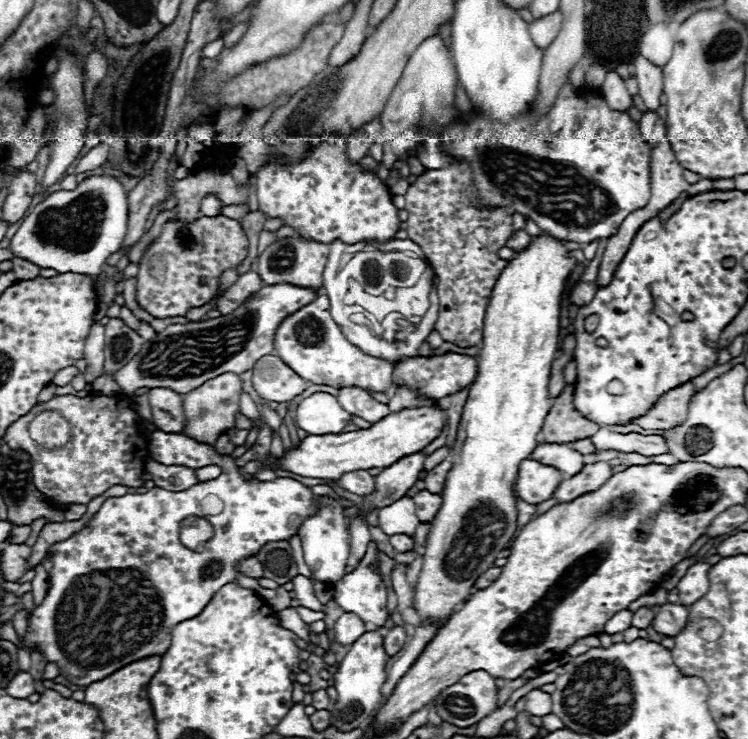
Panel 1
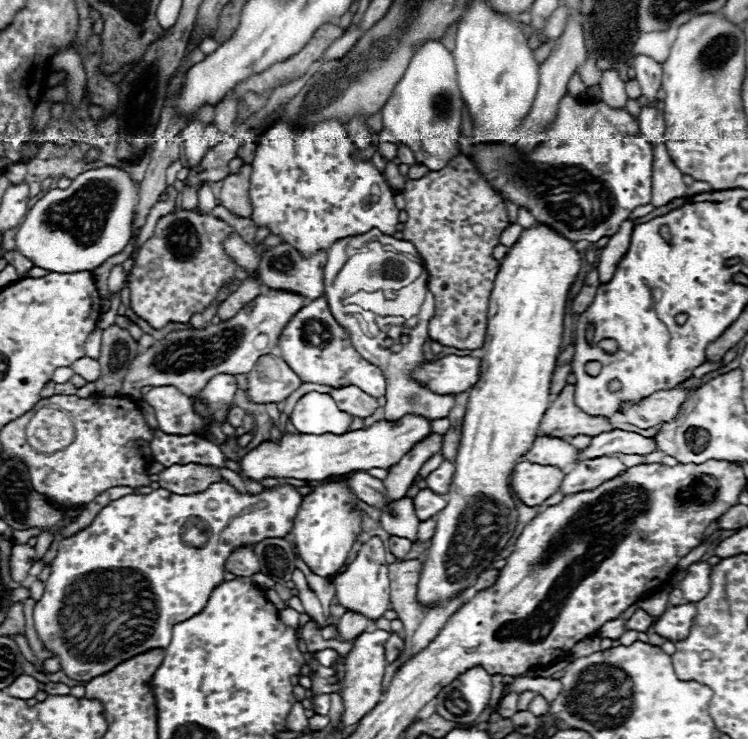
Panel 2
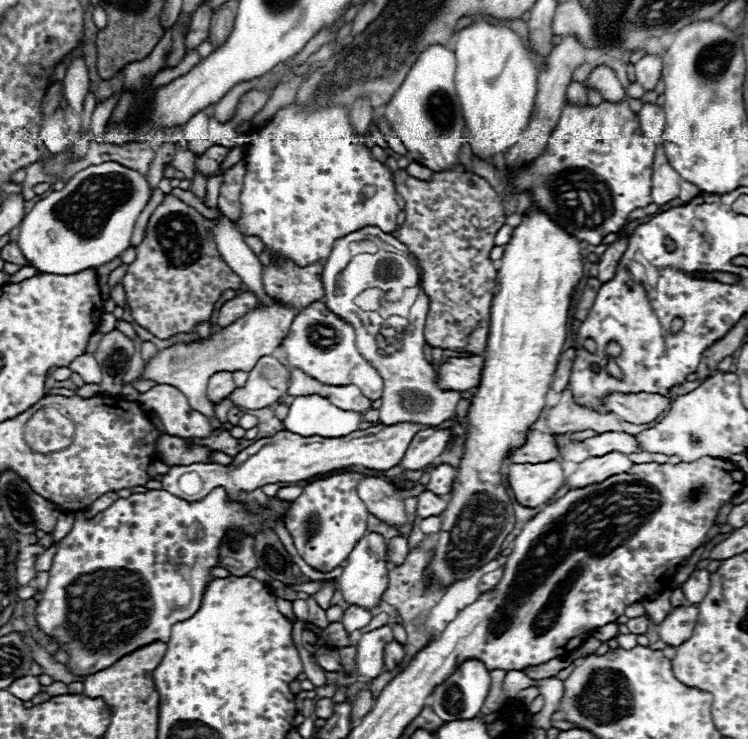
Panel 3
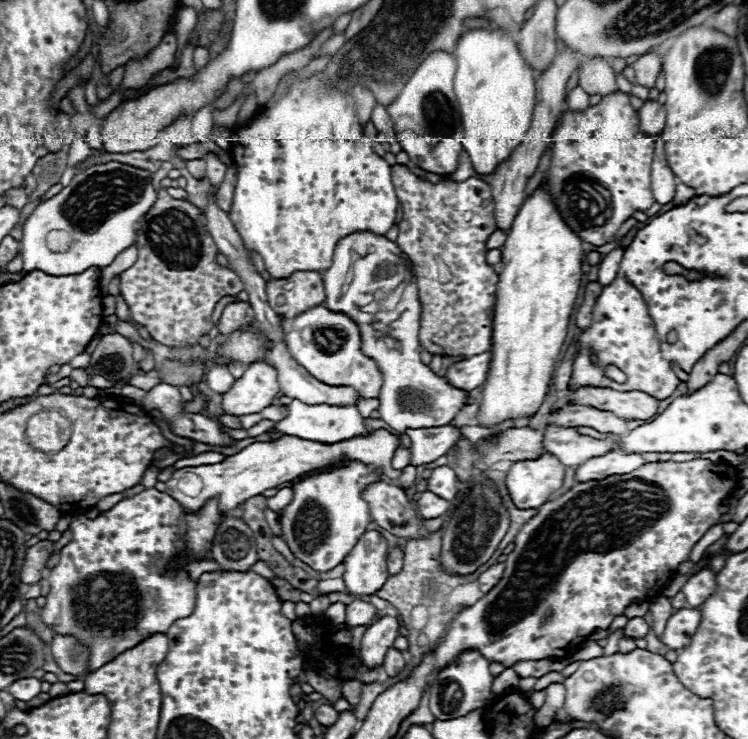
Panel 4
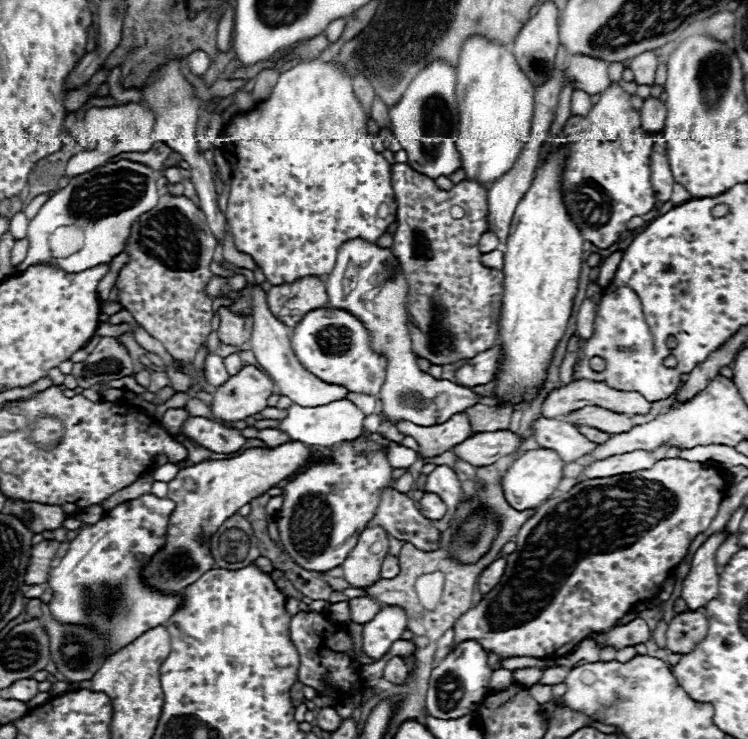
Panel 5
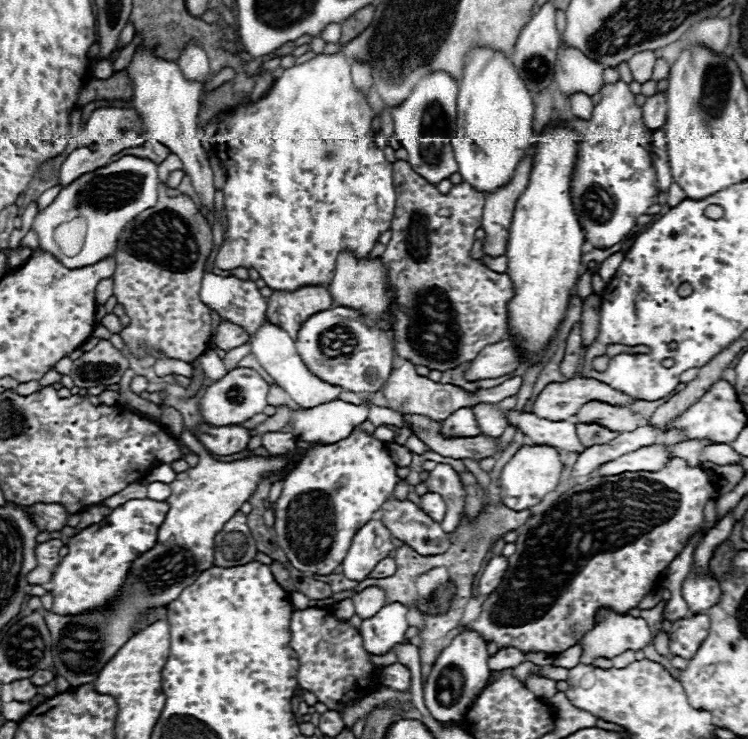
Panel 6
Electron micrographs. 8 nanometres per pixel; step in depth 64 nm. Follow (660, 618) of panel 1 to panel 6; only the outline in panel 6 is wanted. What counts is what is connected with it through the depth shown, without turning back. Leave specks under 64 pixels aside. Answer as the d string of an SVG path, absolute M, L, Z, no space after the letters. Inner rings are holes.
M694 614L690 618L680 618L670 628L670 652L674 656L692 658L700 648L702 640L706 640L710 628L710 620L706 614Z

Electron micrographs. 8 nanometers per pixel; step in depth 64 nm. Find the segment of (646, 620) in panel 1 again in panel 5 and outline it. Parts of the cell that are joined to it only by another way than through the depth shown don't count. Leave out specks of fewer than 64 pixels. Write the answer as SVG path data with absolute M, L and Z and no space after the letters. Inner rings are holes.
M636 618L624 626L616 626L614 630L610 632L600 632L600 634L594 634L592 638L600 644L600 646L608 646L608 644L614 644L616 650L624 648L624 646L636 646L636 644L642 644L646 642L648 638L652 636L652 630L646 626L646 622L642 618Z

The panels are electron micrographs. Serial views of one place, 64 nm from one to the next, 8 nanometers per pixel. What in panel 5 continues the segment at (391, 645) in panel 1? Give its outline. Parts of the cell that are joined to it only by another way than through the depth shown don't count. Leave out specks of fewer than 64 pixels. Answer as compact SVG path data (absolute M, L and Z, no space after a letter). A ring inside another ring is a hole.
M392 656L384 666L384 678L390 682L402 682L408 674L408 666L400 656Z

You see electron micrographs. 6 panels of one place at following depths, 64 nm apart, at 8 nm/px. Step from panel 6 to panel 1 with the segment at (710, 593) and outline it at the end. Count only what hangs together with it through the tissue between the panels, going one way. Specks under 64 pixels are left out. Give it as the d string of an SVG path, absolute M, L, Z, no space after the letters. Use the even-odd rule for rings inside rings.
M698 562L688 568L684 578L676 586L678 596L680 596L678 602L682 606L694 604L708 592L708 570L710 570L710 564L706 564L706 562Z

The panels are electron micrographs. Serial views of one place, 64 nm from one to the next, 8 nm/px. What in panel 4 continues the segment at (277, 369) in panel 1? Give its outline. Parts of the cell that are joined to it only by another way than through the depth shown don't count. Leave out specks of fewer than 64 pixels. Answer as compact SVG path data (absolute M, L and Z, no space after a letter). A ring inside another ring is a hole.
M260 360L246 368L244 376L234 382L234 386L222 394L222 406L226 414L244 416L262 412L266 406L274 402L280 394L278 372L268 362Z

